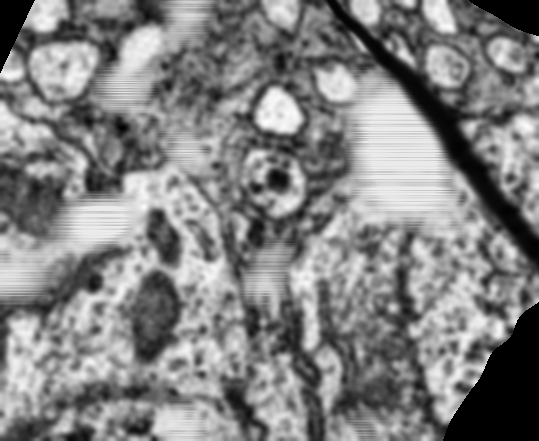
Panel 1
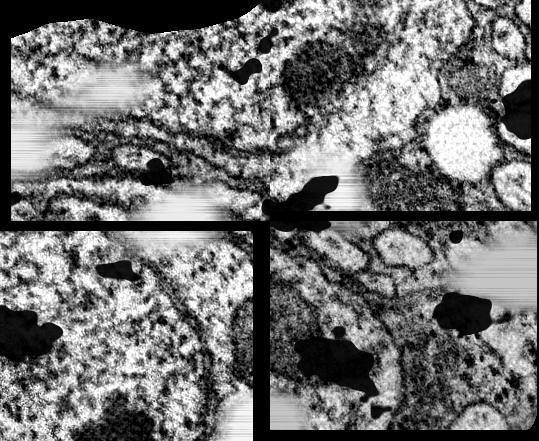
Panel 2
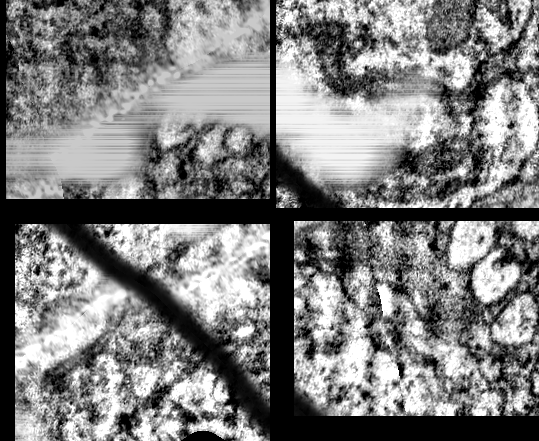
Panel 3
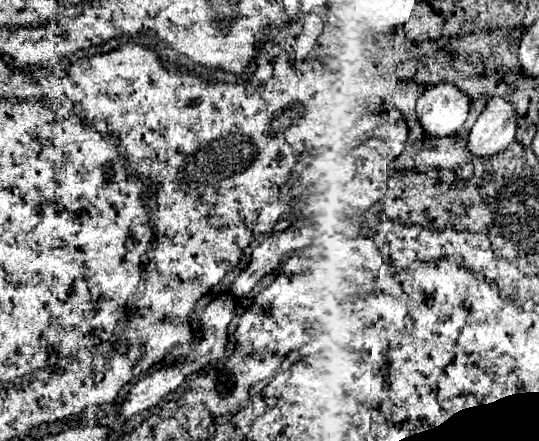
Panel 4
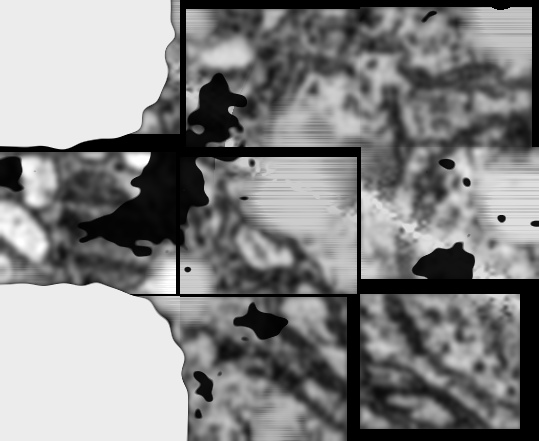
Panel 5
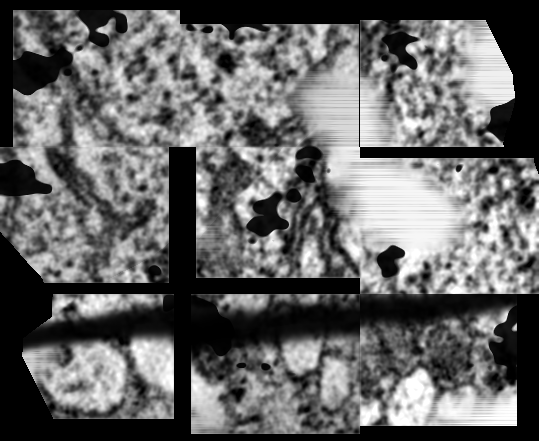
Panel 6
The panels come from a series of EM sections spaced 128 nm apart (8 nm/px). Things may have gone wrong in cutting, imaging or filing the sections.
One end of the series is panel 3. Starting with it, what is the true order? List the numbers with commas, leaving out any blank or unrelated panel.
3, 1, 4, 6, 5, 2

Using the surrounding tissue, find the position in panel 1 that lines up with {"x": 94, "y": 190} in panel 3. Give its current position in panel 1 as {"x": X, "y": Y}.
{"x": 323, "y": 119}

